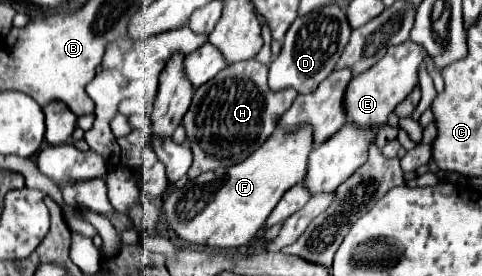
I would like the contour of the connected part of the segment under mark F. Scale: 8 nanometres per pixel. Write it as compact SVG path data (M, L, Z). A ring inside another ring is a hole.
M308 127L290 135L276 129L246 161L202 173L182 189L172 189L162 205L168 227L190 245L208 245L222 251L248 245L282 195L304 179L306 159L312 147Z

